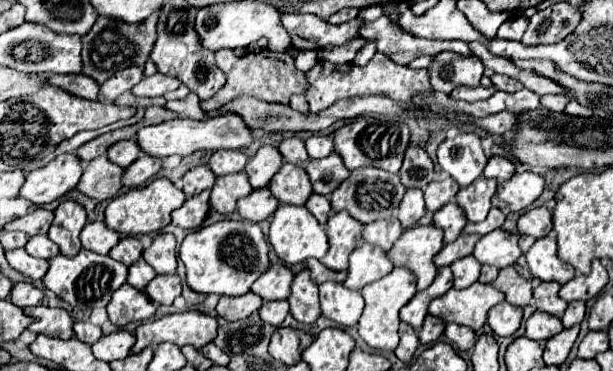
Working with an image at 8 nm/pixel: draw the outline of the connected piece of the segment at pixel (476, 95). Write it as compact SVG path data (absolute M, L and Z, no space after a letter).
M479 85L479 87L461 87L461 89L455 89L451 93L451 97L457 99L457 101L469 101L469 103L473 103L473 101L479 101L479 99L487 99L493 93L495 93L495 87L485 89L485 87Z

